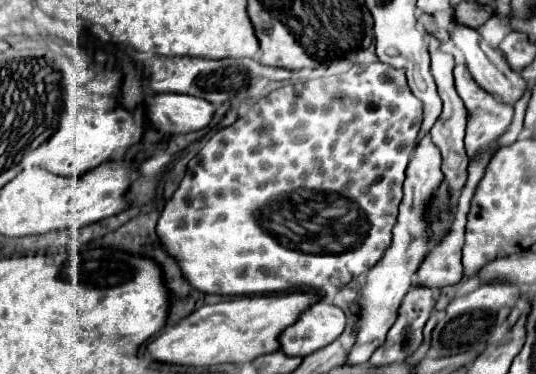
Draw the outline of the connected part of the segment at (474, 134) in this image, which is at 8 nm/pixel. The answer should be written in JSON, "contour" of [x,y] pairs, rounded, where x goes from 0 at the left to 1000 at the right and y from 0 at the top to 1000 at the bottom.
{"contour":[[[866,166],[851,171],[851,182],[847,182],[847,214],[851,214],[851,241],[854,241],[854,251],[858,251],[869,294],[881,299],[881,321],[873,321],[873,337],[869,337],[869,406],[881,422],[896,396],[922,385],[922,374],[940,358],[940,348],[955,326],[959,289],[948,283],[948,278],[937,278],[933,267],[925,267],[922,251],[914,251],[903,235],[896,235],[884,219],[884,209],[873,198]]]}

